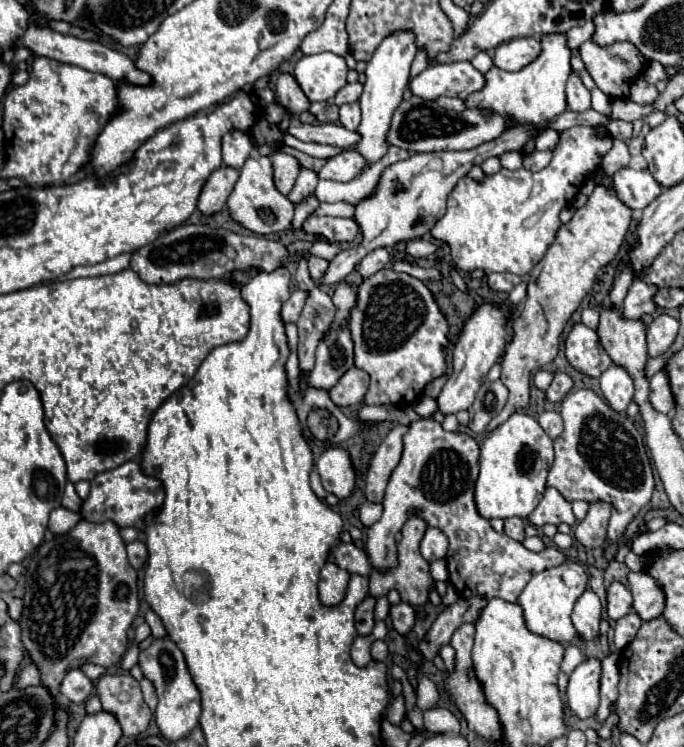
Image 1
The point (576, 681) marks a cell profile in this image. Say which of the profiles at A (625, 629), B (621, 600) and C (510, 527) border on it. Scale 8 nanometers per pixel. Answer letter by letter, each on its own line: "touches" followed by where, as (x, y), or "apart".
A: apart
B: apart
C: apart

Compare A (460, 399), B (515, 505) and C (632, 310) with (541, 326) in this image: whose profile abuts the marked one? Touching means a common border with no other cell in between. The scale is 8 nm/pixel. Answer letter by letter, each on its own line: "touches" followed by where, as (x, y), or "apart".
A: touches (509, 335)
B: touches (505, 420)
C: apart

